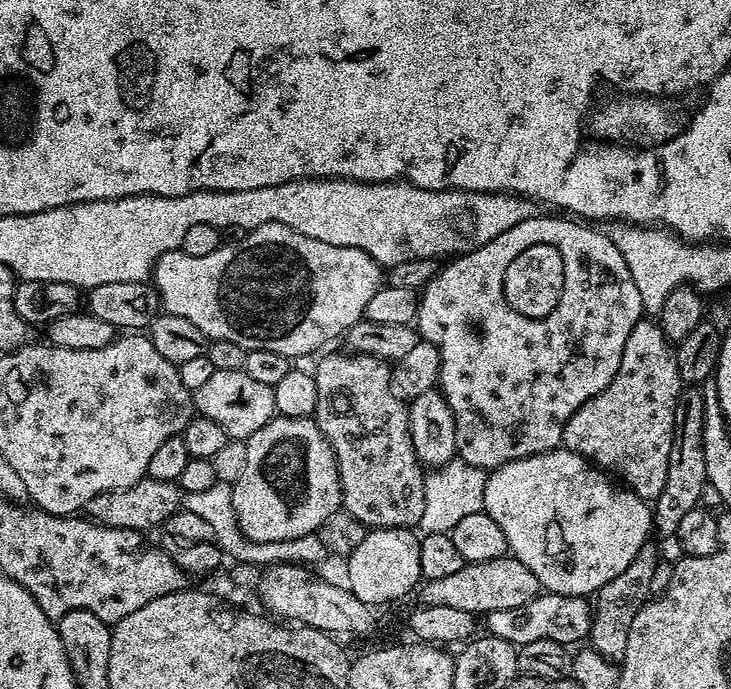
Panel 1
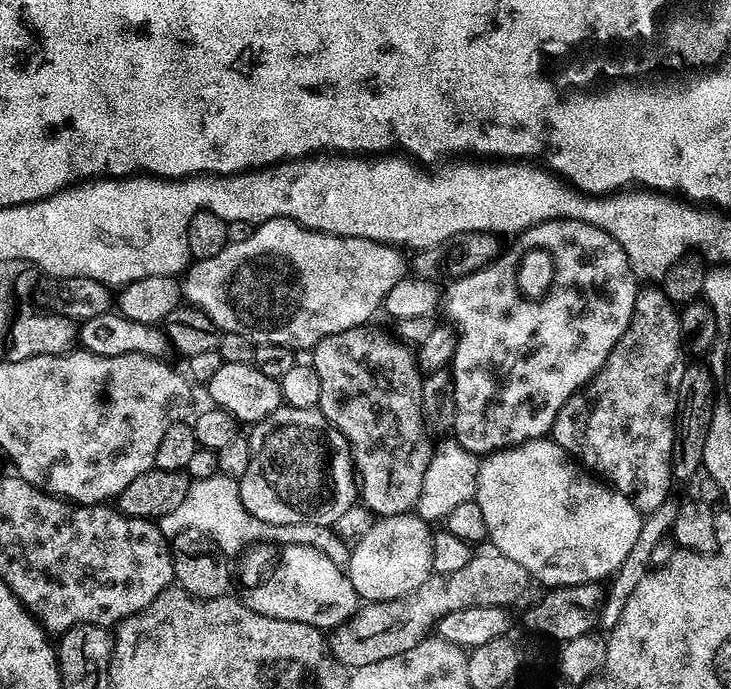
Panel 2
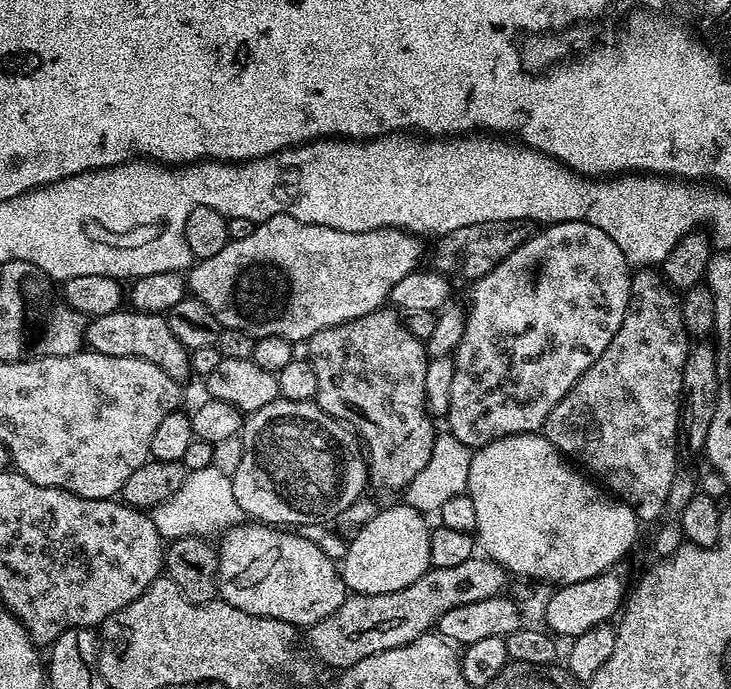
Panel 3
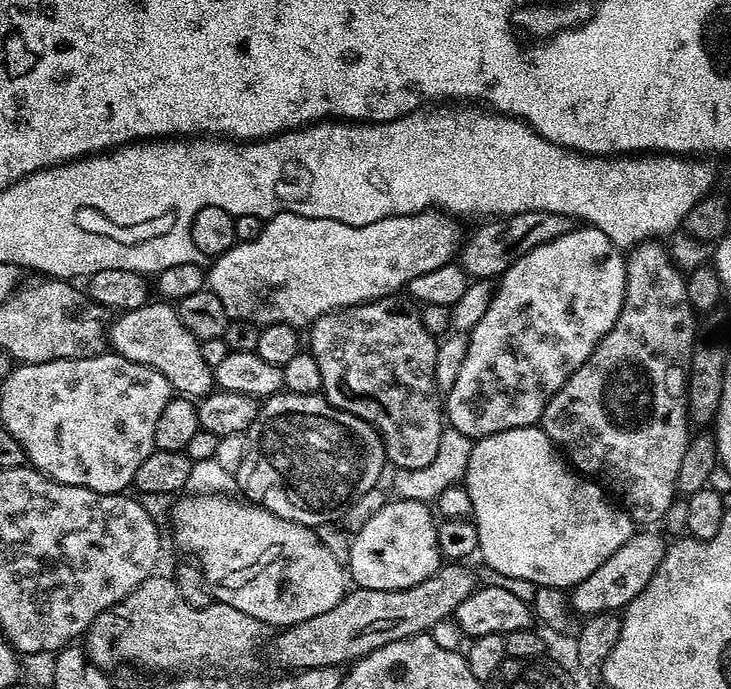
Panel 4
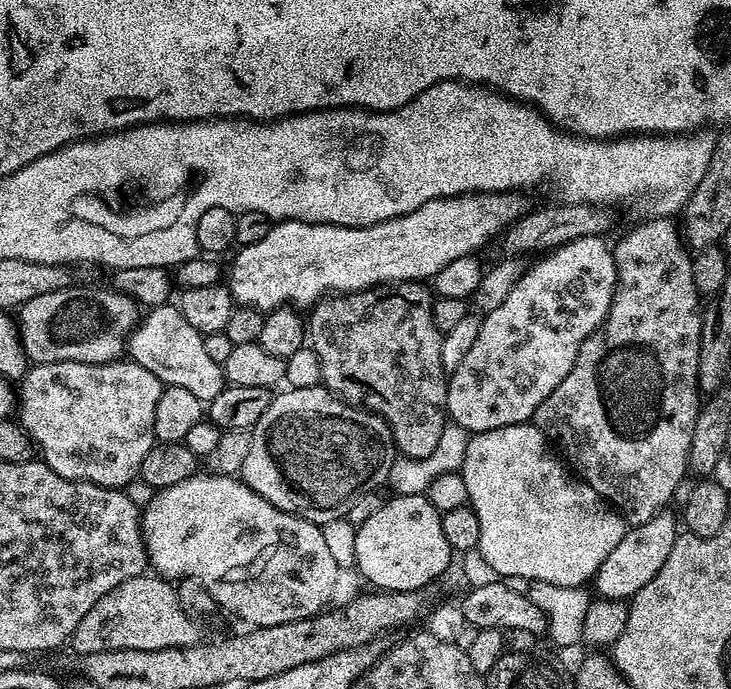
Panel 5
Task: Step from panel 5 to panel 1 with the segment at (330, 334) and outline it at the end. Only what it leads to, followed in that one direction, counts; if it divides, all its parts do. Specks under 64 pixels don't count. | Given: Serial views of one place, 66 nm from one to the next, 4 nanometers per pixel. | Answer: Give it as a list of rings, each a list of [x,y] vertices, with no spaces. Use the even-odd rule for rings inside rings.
[[[347,351],[321,355],[314,367],[318,386],[315,421],[336,455],[340,475],[340,503],[343,511],[358,518],[369,529],[412,528],[422,518],[425,469],[414,454],[408,429],[408,404],[392,391],[392,368],[389,361]]]

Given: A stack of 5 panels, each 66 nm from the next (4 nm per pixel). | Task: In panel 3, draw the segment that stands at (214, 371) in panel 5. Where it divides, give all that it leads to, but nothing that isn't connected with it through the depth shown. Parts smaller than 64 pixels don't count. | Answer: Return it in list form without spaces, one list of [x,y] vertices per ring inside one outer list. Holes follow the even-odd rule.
[[[121,310],[97,316],[87,325],[86,344],[91,351],[98,354],[133,356],[146,362],[154,362],[154,366],[166,370],[170,378],[181,382],[187,381],[186,378],[189,379],[190,376],[189,349],[178,342],[178,338],[174,338],[174,330],[170,330],[167,319],[154,312]]]

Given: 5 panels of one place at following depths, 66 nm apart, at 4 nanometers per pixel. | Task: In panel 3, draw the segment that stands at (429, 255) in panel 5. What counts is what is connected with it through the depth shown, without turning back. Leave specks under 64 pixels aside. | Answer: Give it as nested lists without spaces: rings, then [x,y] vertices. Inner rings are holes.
[[[278,214],[277,216],[272,216],[269,220],[259,221],[254,234],[250,234],[246,238],[229,240],[228,245],[219,254],[214,254],[214,258],[206,258],[199,261],[191,269],[187,282],[191,295],[206,306],[210,306],[210,310],[218,318],[221,328],[246,330],[246,334],[257,338],[261,336],[277,336],[293,342],[299,342],[299,340],[300,342],[307,342],[311,336],[318,334],[318,330],[326,330],[339,324],[345,324],[354,318],[362,318],[366,314],[376,311],[377,308],[385,307],[386,301],[391,297],[394,285],[402,282],[402,278],[406,278],[406,274],[417,271],[421,267],[420,255],[423,254],[424,248],[420,245],[420,242],[422,240],[419,235],[405,232],[403,228],[379,228],[369,232],[347,232],[346,230],[334,230],[330,226],[322,226],[321,224],[298,222],[298,218],[290,218],[286,214]]]

